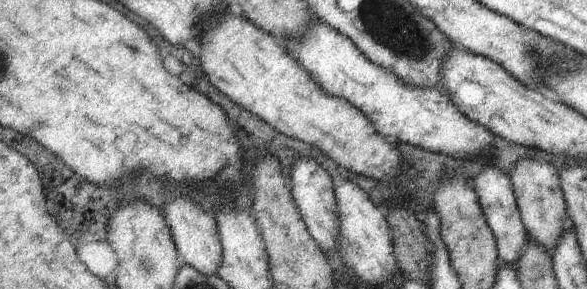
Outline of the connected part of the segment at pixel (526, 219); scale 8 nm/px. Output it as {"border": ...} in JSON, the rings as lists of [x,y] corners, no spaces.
{"border":[[[534,155],[518,161],[510,176],[526,231],[529,231],[532,240],[551,254],[559,243],[562,229],[570,223],[570,221],[560,221],[560,219],[568,219],[568,215],[566,215],[567,207],[564,205],[565,199],[562,199],[563,193],[558,189],[559,177],[556,177],[556,169],[546,161],[540,161],[540,155],[538,157]]]}

